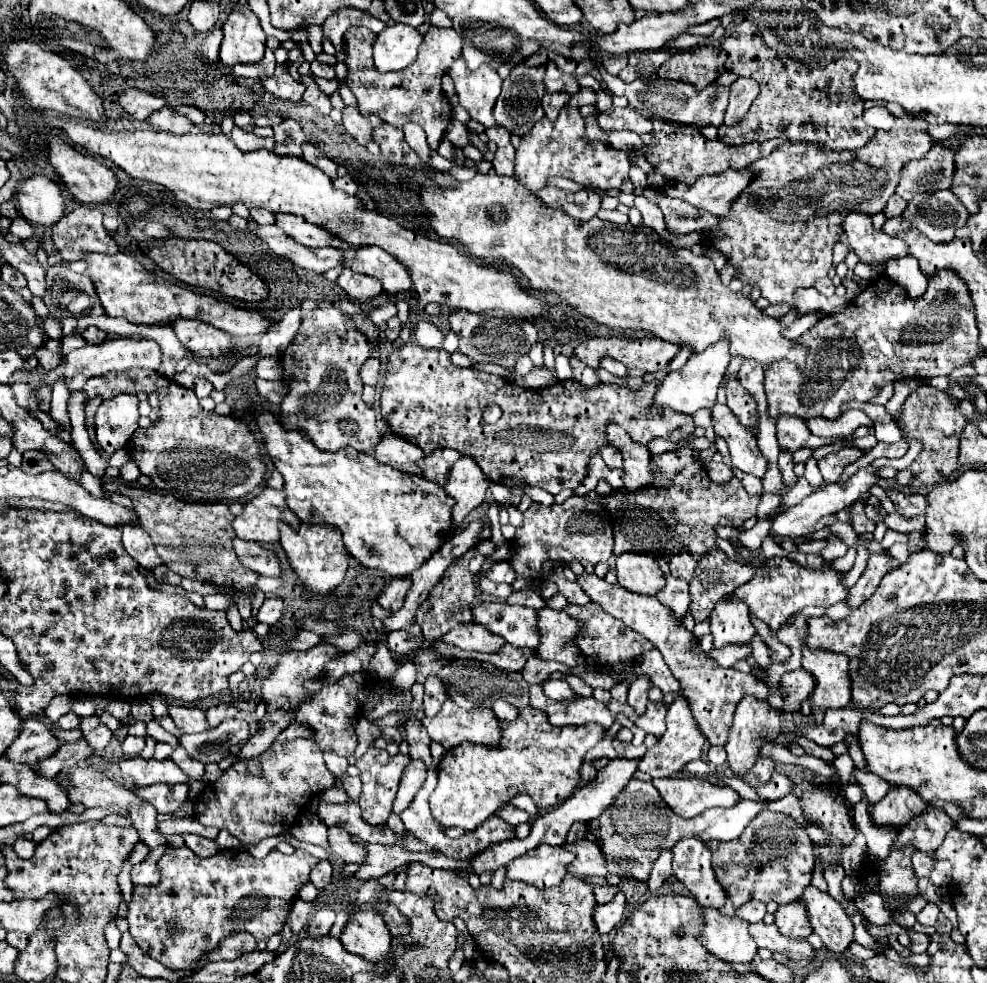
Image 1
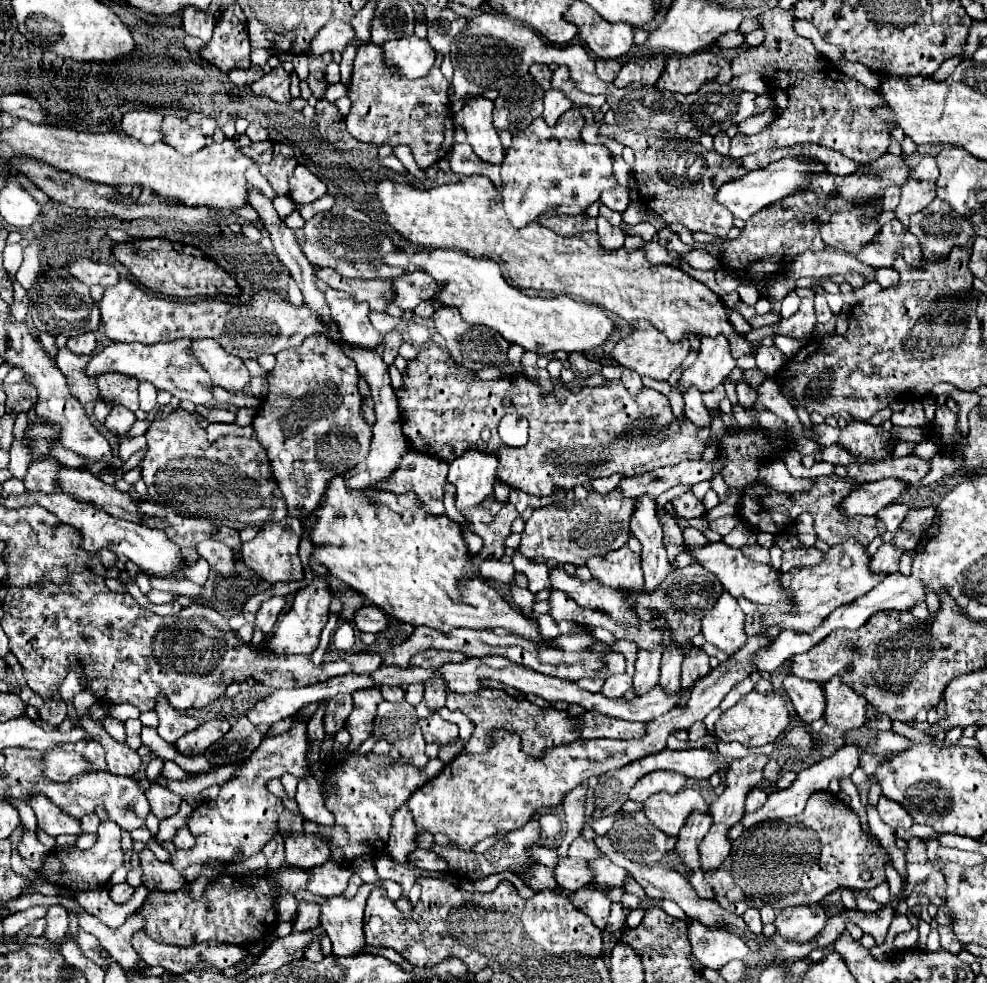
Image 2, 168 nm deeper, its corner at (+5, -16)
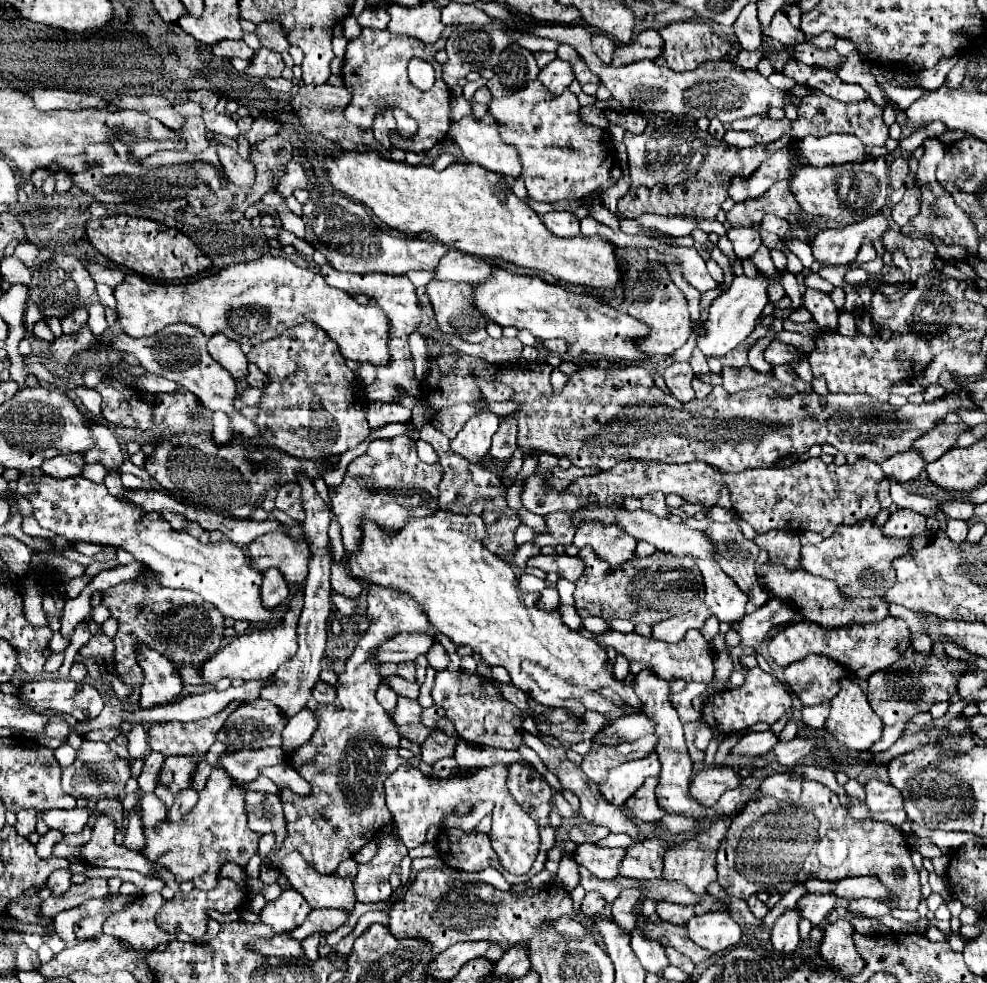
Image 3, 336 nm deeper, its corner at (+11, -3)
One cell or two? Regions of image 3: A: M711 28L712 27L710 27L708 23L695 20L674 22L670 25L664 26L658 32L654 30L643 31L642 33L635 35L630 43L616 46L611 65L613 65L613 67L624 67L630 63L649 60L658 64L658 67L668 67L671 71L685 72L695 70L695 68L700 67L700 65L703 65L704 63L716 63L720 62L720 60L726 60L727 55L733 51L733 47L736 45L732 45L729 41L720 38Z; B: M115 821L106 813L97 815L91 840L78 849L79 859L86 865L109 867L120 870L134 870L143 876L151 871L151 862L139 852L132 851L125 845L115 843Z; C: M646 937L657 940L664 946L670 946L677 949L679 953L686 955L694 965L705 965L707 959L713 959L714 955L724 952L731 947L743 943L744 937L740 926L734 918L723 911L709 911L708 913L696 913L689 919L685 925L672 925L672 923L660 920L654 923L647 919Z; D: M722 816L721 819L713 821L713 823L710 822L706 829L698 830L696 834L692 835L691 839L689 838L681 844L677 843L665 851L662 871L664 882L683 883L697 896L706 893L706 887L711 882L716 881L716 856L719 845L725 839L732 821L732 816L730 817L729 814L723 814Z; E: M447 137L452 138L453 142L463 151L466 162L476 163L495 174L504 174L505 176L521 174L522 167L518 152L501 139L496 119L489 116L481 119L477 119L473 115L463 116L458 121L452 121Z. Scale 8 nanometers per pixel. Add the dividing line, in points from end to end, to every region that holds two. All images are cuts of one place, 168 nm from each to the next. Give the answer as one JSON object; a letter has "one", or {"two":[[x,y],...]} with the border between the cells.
{"A":{"two":[[659,32],[662,39],[662,48],[654,61]]},"B":"one","C":{"two":[[686,926],[687,934],[713,955]]},"D":"one","E":"one"}

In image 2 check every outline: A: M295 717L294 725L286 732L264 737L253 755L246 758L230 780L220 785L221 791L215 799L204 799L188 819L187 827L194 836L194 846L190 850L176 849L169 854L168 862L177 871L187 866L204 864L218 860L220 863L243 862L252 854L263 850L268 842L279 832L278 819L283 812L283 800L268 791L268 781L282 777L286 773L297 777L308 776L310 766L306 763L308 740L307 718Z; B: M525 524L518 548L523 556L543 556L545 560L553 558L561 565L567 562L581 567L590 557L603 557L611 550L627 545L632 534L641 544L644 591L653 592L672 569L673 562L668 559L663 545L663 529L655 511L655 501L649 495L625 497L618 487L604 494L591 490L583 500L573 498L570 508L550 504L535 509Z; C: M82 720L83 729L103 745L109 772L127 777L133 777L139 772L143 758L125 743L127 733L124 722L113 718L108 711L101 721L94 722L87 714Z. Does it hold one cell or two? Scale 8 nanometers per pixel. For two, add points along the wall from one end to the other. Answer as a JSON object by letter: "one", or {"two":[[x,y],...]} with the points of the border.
{"A":"one","B":{"two":[[635,498],[635,507],[629,521],[629,531],[631,533]]},"C":{"two":[[100,721],[101,726],[114,739],[124,743]]}}

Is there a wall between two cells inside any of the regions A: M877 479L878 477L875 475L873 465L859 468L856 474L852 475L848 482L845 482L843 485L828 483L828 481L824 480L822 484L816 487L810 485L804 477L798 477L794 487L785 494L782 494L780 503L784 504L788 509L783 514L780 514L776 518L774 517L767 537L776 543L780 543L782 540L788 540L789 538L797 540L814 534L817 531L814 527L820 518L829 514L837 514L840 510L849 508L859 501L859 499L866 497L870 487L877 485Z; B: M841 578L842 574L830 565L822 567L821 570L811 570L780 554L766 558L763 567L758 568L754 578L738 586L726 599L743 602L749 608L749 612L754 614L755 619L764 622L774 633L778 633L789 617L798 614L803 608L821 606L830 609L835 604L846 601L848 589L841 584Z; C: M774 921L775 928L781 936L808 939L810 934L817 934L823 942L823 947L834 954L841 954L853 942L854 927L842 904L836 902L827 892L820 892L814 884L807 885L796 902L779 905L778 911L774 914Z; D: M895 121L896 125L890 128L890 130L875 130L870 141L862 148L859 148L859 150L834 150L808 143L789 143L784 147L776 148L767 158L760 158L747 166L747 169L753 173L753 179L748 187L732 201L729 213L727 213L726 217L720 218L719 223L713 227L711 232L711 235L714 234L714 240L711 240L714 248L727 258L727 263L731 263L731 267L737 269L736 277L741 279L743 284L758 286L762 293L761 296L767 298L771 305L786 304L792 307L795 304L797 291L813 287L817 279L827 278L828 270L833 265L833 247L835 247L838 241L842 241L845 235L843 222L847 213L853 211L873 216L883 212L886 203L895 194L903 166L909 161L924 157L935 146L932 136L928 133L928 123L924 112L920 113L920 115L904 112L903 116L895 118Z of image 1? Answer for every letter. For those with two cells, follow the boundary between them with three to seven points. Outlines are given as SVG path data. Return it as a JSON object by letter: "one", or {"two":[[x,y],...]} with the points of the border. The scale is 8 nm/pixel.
{"A":{"two":[[830,483],[810,493],[797,504],[788,508]]},"B":"one","C":{"two":[[797,901],[805,909],[809,927],[813,932]]},"D":"one"}

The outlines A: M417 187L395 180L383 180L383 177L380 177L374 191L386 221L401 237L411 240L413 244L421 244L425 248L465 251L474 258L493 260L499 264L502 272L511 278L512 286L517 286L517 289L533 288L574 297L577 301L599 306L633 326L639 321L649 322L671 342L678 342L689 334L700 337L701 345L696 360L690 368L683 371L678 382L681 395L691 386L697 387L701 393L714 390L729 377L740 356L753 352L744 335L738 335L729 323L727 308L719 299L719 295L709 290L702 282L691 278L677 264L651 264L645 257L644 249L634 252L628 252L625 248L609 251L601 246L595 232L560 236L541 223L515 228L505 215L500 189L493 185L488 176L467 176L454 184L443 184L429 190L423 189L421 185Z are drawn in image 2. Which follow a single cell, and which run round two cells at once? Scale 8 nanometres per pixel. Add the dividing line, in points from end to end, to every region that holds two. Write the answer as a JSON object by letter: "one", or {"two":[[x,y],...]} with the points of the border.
{"A":{"two":[[700,337],[705,335],[724,335],[729,342],[731,353],[736,359]]}}

